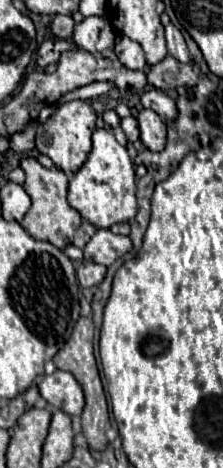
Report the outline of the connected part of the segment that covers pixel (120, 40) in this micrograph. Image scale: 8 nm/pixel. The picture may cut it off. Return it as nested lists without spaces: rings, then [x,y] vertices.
[[[123,36],[115,38],[115,54],[117,54],[117,58],[121,60],[121,64],[125,68],[145,70],[145,66],[147,66],[143,48],[137,42],[129,40],[129,38],[123,38]]]

